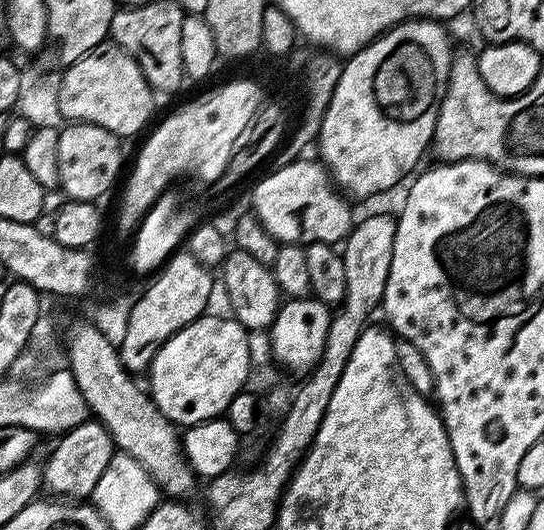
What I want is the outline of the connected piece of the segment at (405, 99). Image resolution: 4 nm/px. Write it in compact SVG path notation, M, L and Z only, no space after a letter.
M426 17L408 19L343 61L337 91L333 91L321 123L317 150L332 182L348 198L362 199L400 184L406 173L416 172L415 164L432 148L453 56L447 28L444 22Z

